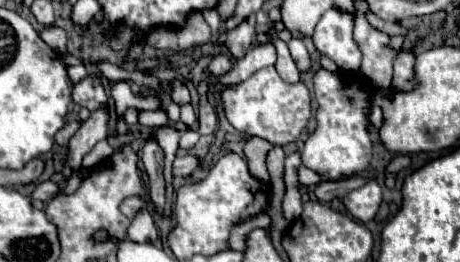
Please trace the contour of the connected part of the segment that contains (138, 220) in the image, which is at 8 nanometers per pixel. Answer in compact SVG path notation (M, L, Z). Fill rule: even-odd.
M141 208L135 214L135 218L131 220L131 226L127 230L127 236L133 242L153 242L153 240L157 240L157 228L155 228L155 222L153 222L147 208Z

